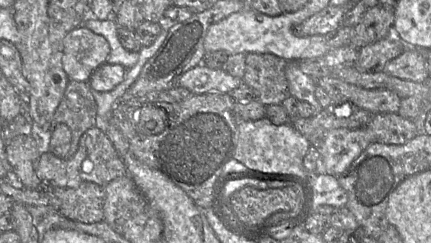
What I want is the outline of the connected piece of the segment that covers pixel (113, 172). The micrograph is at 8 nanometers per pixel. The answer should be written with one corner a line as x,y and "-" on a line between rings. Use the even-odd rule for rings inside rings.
93,127
82,135
78,150
71,159
62,159
50,152
41,154
35,172
40,182
57,187
73,187
84,182
93,182
104,187
112,180
128,175
113,143
98,127

